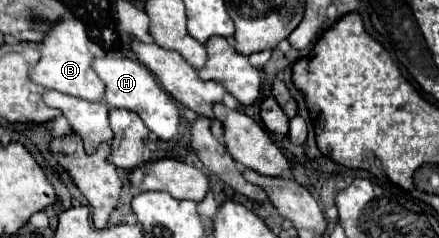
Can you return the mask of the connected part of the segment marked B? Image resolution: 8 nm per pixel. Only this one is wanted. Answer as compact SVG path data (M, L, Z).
M64 16L42 40L40 60L32 70L32 80L48 90L58 90L62 94L70 94L88 102L104 100L104 82L100 82L98 74L92 70L94 54L88 48L86 24L76 20L74 16Z

